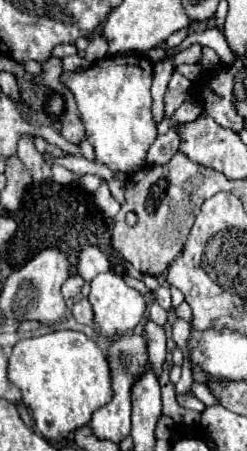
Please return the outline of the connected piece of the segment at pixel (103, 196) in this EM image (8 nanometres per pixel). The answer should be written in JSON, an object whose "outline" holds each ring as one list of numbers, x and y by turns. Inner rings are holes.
{"outline":[[102,181,96,191,96,207,102,211,102,215,116,215,120,211,120,203,110,195,106,181]]}

